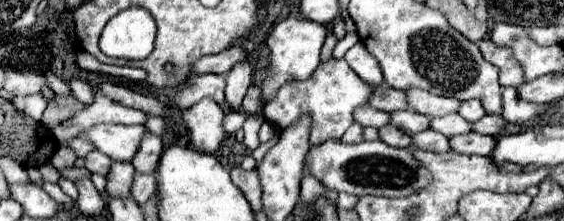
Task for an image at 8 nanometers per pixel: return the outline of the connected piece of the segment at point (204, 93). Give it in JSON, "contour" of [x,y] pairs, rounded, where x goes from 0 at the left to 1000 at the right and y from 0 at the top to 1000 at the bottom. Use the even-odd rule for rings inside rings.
{"contour":[[[337,339],[305,430],[301,457],[312,493],[326,502],[358,439],[379,448],[394,493],[404,493],[397,448],[397,348],[394,339]]]}

